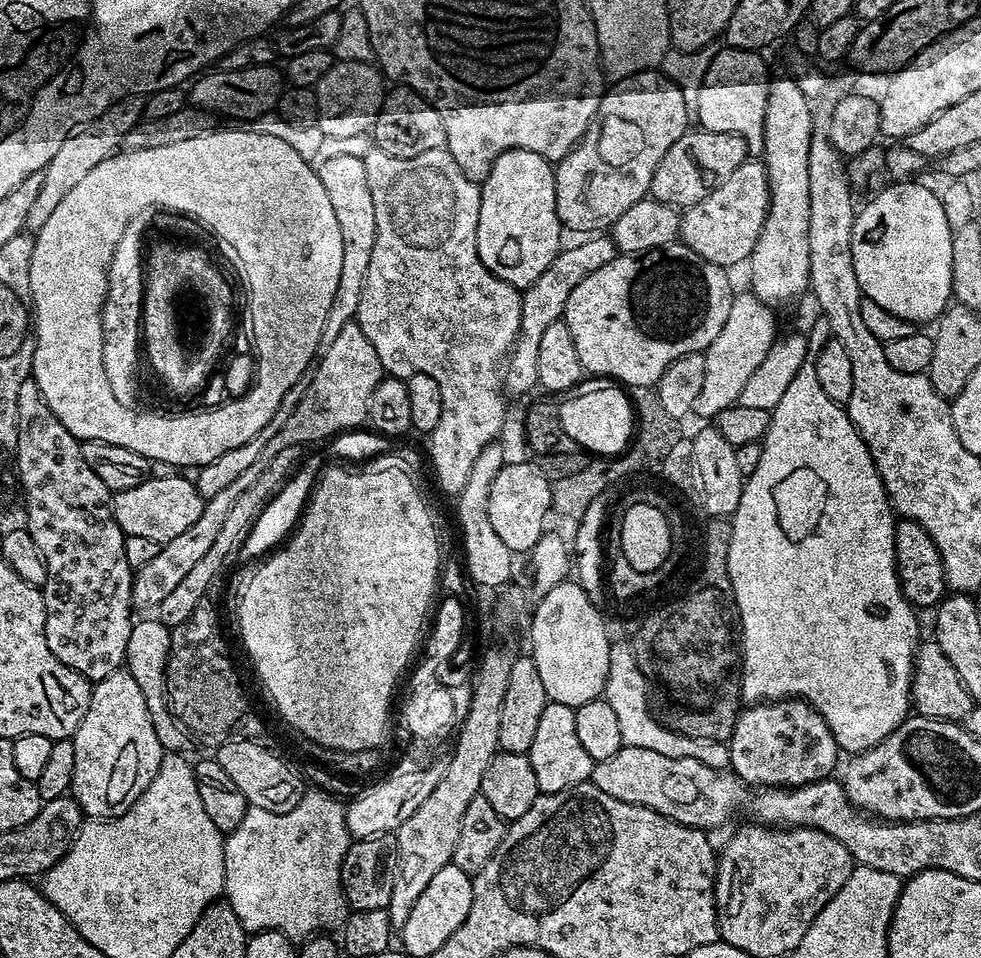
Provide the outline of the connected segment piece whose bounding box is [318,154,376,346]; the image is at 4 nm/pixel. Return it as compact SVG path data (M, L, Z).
M341 154L336 158L329 158L318 167L318 175L322 186L326 186L326 195L330 198L334 218L338 218L338 234L342 234L342 270L338 274L338 290L334 290L334 302L330 302L330 314L326 314L320 339L320 344L326 346L334 342L342 326L353 323L356 319L358 302L362 302L362 286L366 282L366 266L370 266L370 254L374 250L376 227L374 226L374 198L370 194L370 182L366 182L366 166L361 157L354 154Z

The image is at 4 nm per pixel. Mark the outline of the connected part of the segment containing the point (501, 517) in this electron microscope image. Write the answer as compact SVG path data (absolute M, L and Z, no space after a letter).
M505 463L499 474L494 478L490 486L490 522L494 525L494 531L498 533L498 538L510 546L513 554L531 553L532 548L538 542L538 538L546 531L544 519L552 512L552 485L549 477L544 477L532 464L512 464Z

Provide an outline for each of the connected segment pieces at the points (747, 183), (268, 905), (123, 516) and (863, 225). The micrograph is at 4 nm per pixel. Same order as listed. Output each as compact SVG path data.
M749 158L742 166L738 166L738 170L734 170L734 174L730 174L730 178L726 178L726 182L722 182L722 186L718 186L710 194L706 194L706 198L702 198L702 202L683 209L679 239L687 248L694 250L694 254L706 258L706 262L714 262L719 268L732 270L735 264L740 264L743 260L745 263L751 257L754 242L758 242L758 234L762 234L762 222L767 213L768 175L759 159Z
M308 790L305 791L304 796L298 802L298 806L294 806L294 810L290 810L286 814L274 814L270 810L249 807L246 818L242 818L242 822L233 832L227 833L224 842L223 895L226 897L226 903L234 910L234 914L238 914L238 918L245 930L252 934L270 931L283 932L289 938L297 938L296 936L308 938L321 930L328 930L324 928L334 927L336 923L337 927L345 919L346 901L344 898L344 887L340 884L340 867L349 846L350 837L348 835L348 827L346 826L346 818L344 817L344 809L345 805L337 797L325 794L319 790Z
M155 476L138 486L130 486L130 490L115 493L112 497L112 513L125 536L150 538L165 544L198 522L198 514L202 514L206 502L189 477L187 480L184 476Z
M896 182L893 188L884 188L868 205L857 211L852 227L852 257L854 274L861 293L878 302L882 310L898 314L898 318L911 320L913 325L935 321L949 307L952 295L952 233L946 222L939 195L920 184Z

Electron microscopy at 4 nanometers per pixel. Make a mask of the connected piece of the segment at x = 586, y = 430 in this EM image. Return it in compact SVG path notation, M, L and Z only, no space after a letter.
M581 382L576 385L571 394L559 401L558 407L562 418L562 427L566 434L574 438L581 449L594 452L600 458L615 458L624 452L632 443L634 437L634 405L619 383L596 382L588 384Z

